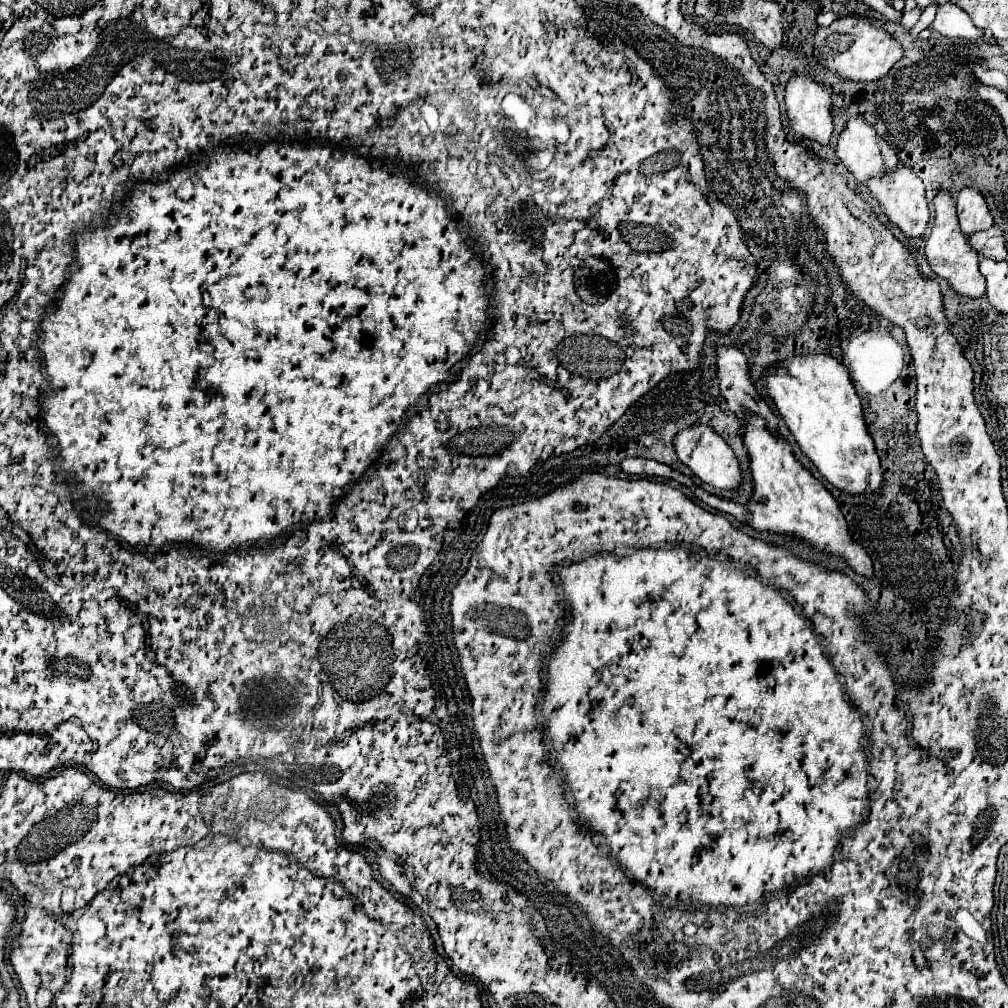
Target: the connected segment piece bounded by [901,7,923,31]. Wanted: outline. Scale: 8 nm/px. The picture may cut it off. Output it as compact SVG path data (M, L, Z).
M915 7L915 9L907 11L907 13L903 13L903 19L901 19L901 23L903 23L905 31L909 31L909 29L911 29L911 27L913 27L913 25L919 21L921 13L923 13L923 9L921 9L921 7Z

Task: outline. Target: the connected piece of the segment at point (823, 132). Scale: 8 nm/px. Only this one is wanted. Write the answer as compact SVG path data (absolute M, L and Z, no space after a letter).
M793 75L787 81L785 103L793 133L829 145L833 133L829 85L815 83L805 75Z

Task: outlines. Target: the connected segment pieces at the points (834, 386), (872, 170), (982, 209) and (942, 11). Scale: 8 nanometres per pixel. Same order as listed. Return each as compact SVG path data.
M795 355L793 359L783 361L775 369L765 371L763 377L767 381L767 391L775 407L783 415L791 435L795 437L801 451L811 459L821 477L847 495L865 495L865 493L879 495L879 489L883 487L881 461L875 451L875 443L867 433L861 399L857 397L855 387L851 385L847 369L829 355Z
M851 115L845 129L839 133L837 157L853 171L859 183L879 177L887 169L895 169L899 157L875 133L863 115Z
M961 189L957 195L957 215L959 225L965 235L971 235L975 231L983 231L993 225L991 209L985 201L985 197L977 189Z
M951 2L938 6L933 29L949 38L967 39L967 41L977 41L981 35L969 15Z

